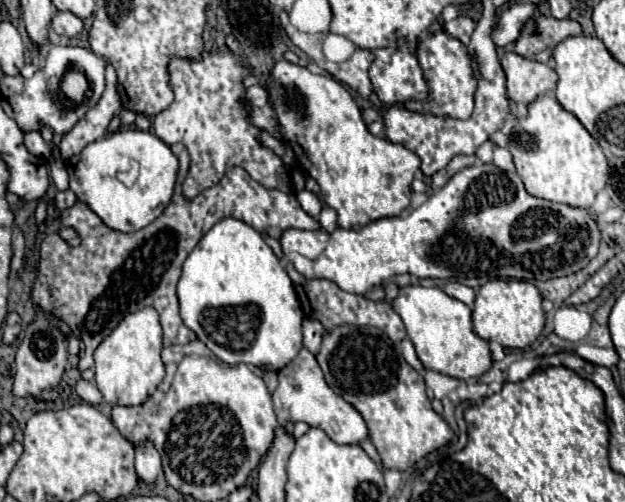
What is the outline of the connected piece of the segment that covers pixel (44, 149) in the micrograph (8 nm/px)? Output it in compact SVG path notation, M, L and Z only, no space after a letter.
M28 132L28 134L24 134L24 144L26 144L26 148L30 150L30 154L34 154L34 156L38 156L38 158L44 158L44 160L48 160L52 154L50 154L50 148L46 146L46 142L42 140L42 136L38 134L38 132Z

